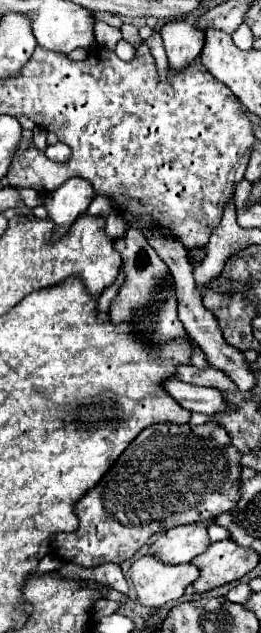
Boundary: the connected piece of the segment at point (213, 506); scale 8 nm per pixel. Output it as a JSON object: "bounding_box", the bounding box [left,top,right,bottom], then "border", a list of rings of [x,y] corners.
{"bounding_box":[52,423,240,567],"border":[[[156,423],[146,427],[102,477],[102,483],[76,501],[74,513],[80,525],[72,533],[52,535],[52,555],[82,567],[98,567],[108,561],[122,563],[154,533],[216,519],[236,505],[240,489],[238,459],[240,455],[236,455],[228,433],[216,423],[196,427]]]}

